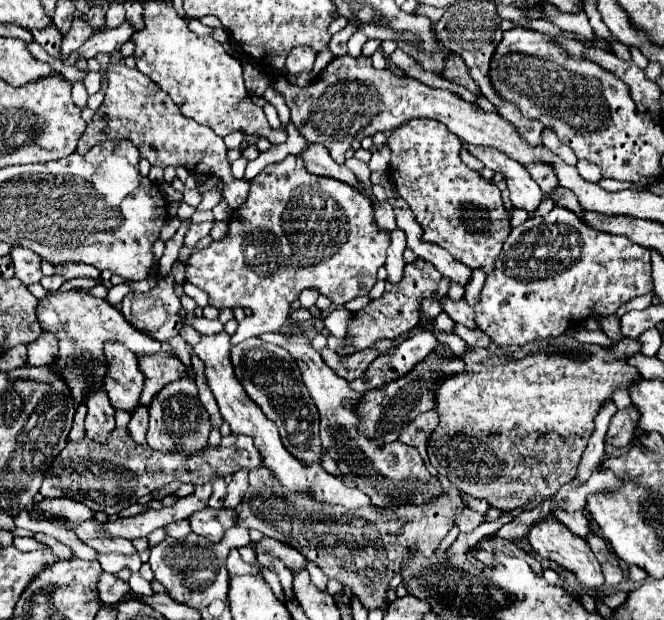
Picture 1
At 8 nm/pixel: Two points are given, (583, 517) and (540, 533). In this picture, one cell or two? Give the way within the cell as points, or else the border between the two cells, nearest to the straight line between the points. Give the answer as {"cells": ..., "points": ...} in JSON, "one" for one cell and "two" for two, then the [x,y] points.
{"cells":"two","points":[[552,513],[560,523],[563,523],[563,526],[566,526],[574,535],[578,535],[578,537],[587,542]]}

